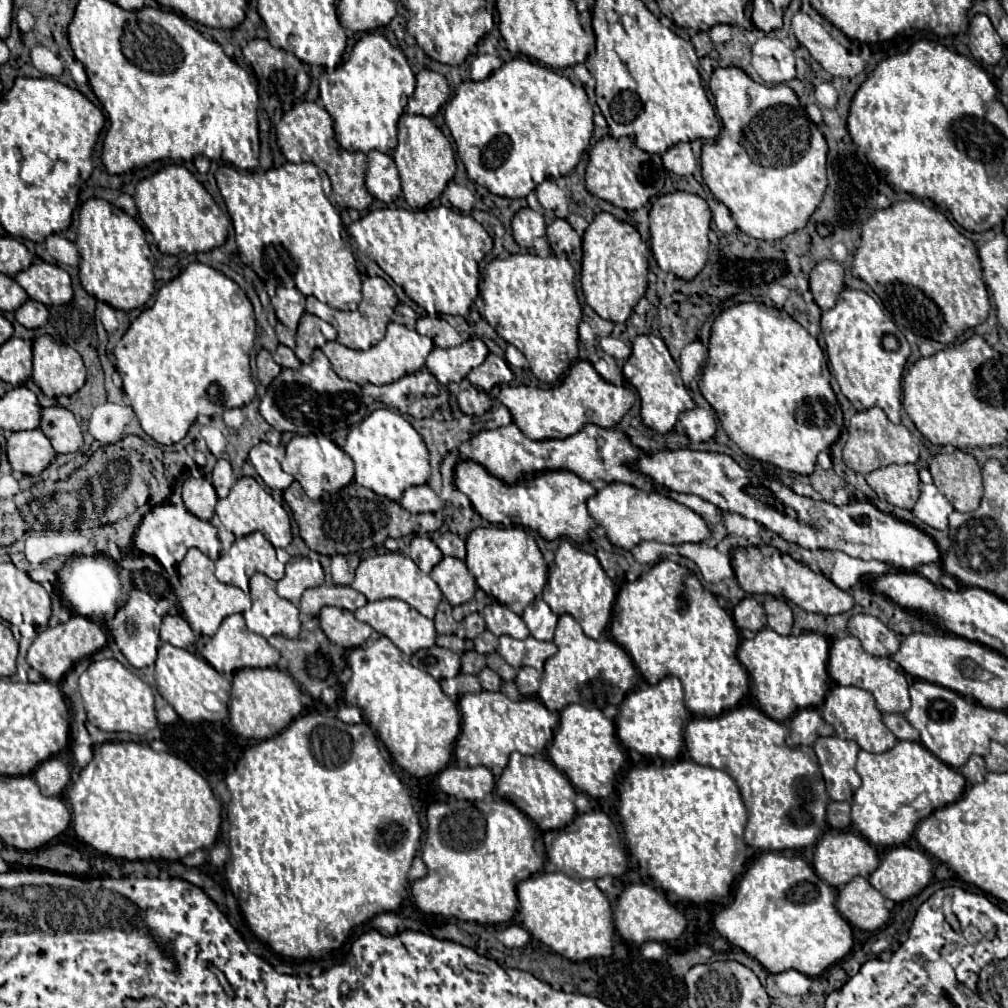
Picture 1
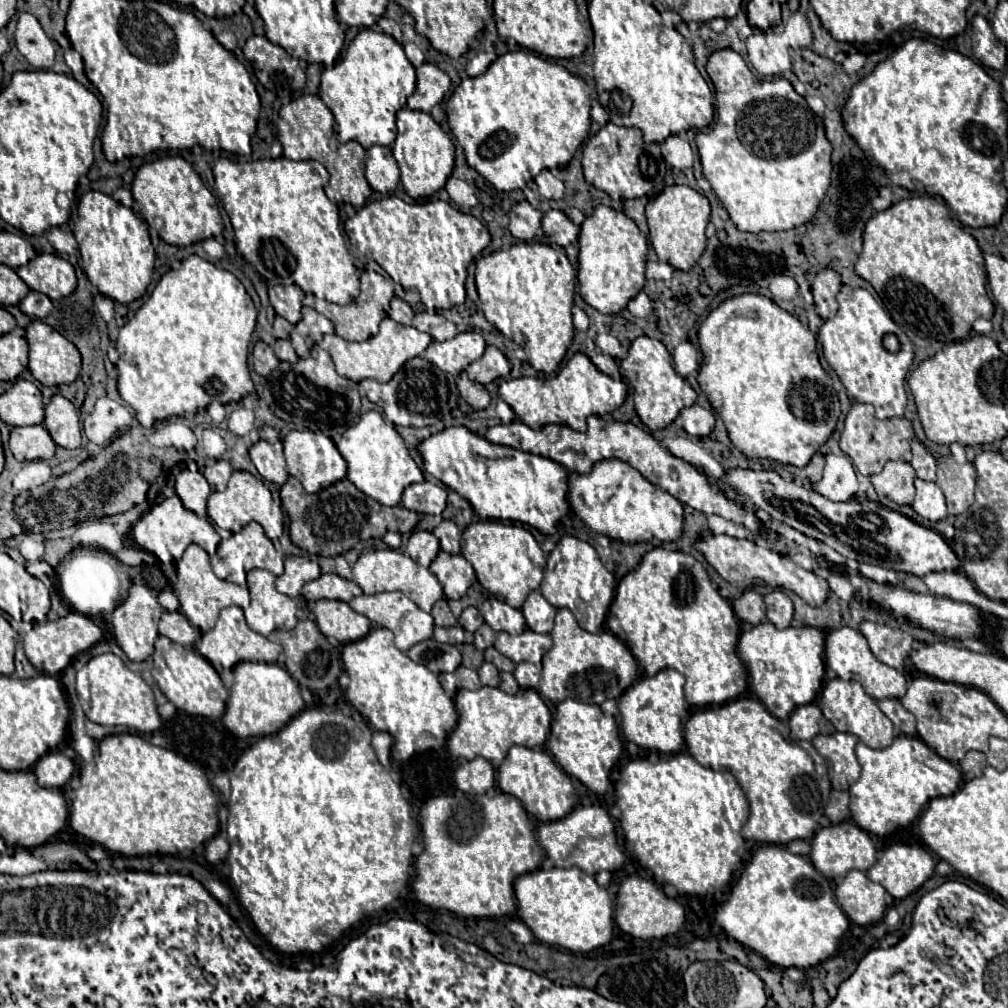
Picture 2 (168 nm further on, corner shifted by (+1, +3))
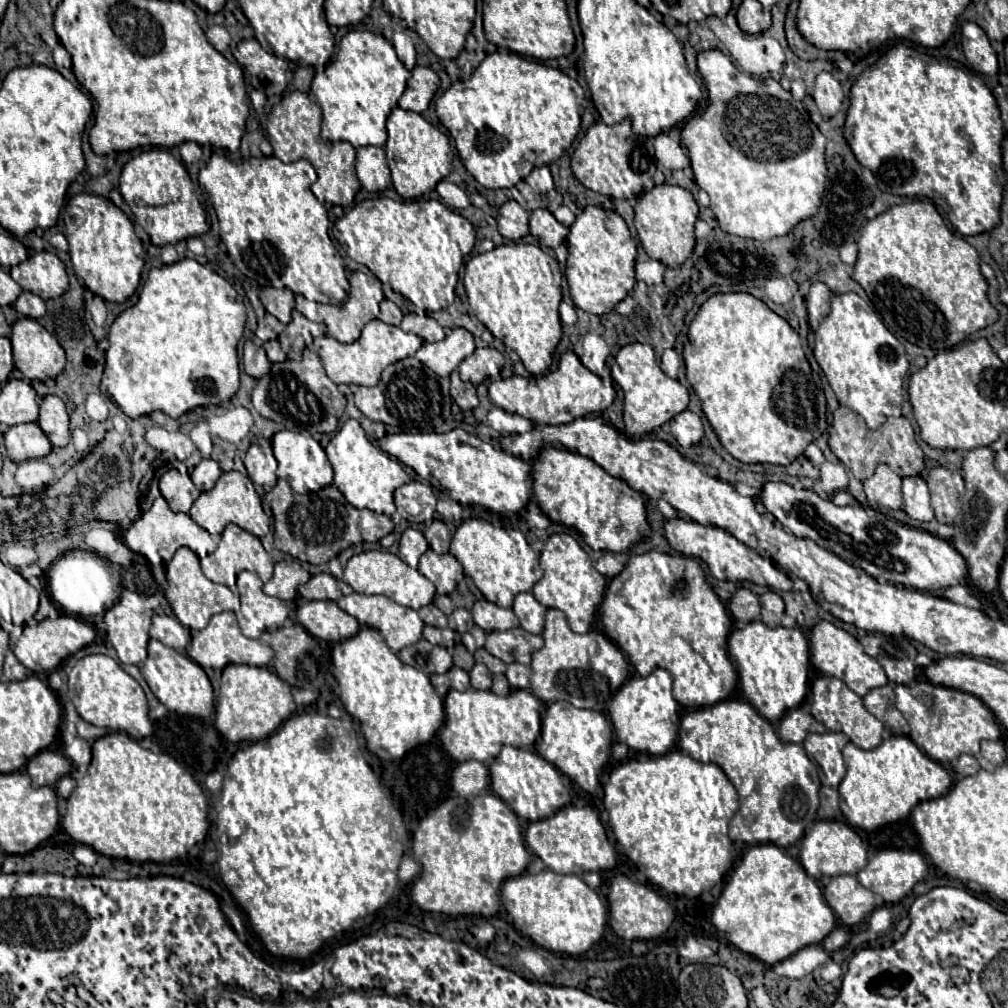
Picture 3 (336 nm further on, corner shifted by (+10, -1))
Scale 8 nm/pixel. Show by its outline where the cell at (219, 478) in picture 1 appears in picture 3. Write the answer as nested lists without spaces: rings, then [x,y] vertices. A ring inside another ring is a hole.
[[[202,459],[194,471],[192,471],[192,483],[196,485],[198,491],[208,491],[214,487],[214,483],[218,481],[218,477],[222,475],[218,463],[214,459]]]

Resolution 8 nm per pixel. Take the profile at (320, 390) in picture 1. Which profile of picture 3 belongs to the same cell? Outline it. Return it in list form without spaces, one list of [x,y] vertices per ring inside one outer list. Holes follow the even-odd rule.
[[[306,349],[300,361],[286,359],[282,363],[274,363],[270,373],[258,381],[252,391],[254,409],[274,423],[282,423],[290,431],[322,435],[338,429],[338,419],[344,413],[346,399],[338,391],[336,383],[328,379],[320,357]]]

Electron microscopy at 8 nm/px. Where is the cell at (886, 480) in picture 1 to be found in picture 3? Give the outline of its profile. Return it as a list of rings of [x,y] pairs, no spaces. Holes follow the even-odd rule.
[[[878,465],[874,475],[864,481],[864,491],[868,501],[882,505],[886,509],[900,509],[902,507],[902,491],[900,491],[900,477],[888,467]]]

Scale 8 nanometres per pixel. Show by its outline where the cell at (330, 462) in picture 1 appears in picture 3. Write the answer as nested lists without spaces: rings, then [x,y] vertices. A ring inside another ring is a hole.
[[[284,429],[272,437],[272,449],[274,449],[274,457],[278,461],[276,475],[280,479],[286,479],[296,493],[318,491],[320,487],[326,487],[332,483],[332,467],[328,463],[328,457],[326,457],[324,449],[320,447],[320,443],[314,441],[312,437],[306,437],[298,431]]]

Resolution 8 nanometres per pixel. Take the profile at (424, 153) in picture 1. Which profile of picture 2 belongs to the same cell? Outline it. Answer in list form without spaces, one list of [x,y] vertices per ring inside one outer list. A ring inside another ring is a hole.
[[[403,107],[397,113],[397,139],[393,143],[393,157],[400,169],[400,181],[407,195],[413,199],[431,197],[445,187],[455,165],[455,147],[449,135],[431,119],[429,113]]]

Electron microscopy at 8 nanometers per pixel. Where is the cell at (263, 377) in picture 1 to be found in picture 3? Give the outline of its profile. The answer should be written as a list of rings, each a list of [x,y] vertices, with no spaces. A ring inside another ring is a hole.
[[[252,341],[244,343],[242,363],[244,363],[244,371],[250,377],[254,377],[254,379],[260,379],[260,377],[264,377],[270,371],[270,361],[268,361],[264,349],[258,347],[258,345],[254,345]]]

